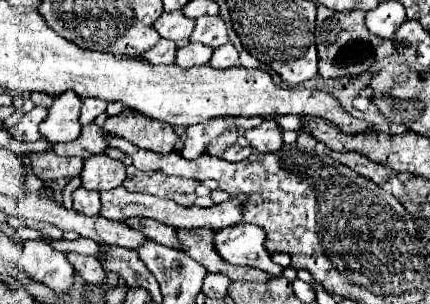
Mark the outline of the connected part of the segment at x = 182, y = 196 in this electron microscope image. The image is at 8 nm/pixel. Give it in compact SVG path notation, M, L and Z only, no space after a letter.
M130 165L130 167L126 167L126 179L122 185L128 191L168 197L184 207L190 207L190 205L194 205L194 199L196 199L194 189L198 183L194 179L180 179L180 177L168 177L168 175L160 175L160 173L136 171Z

